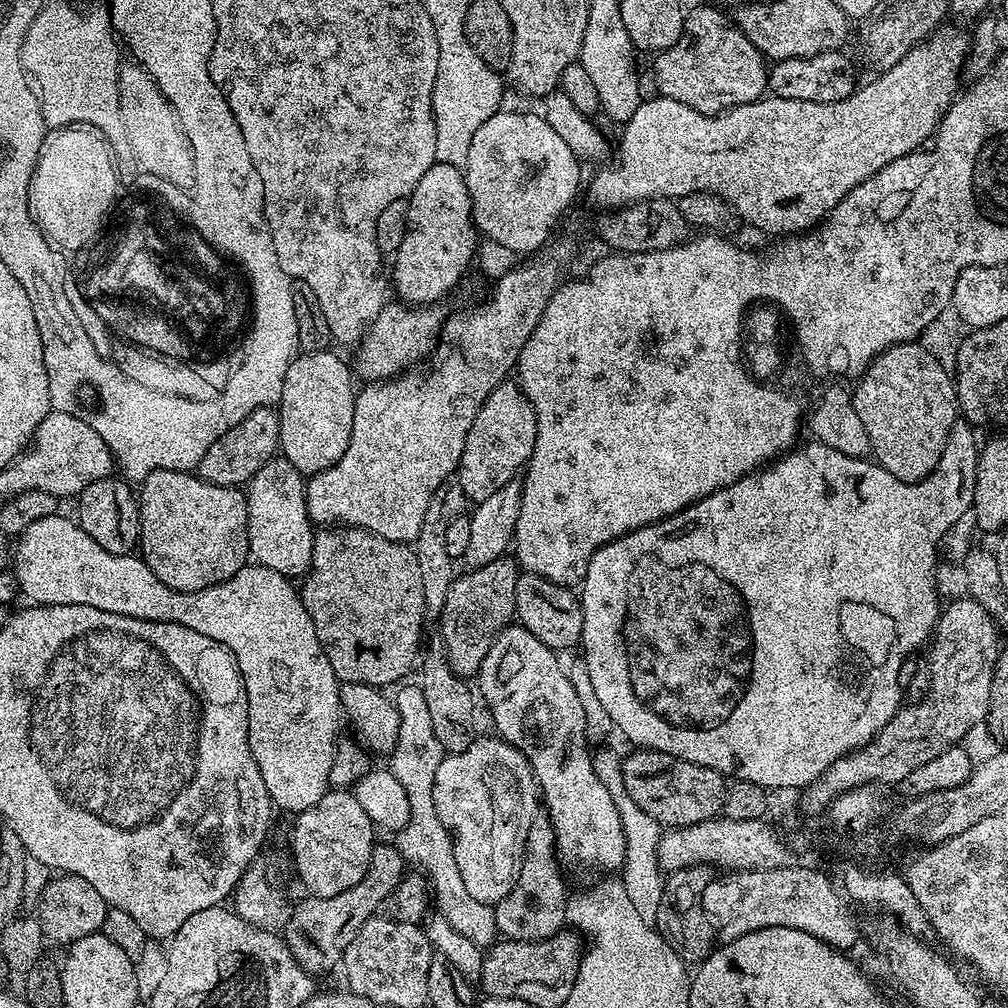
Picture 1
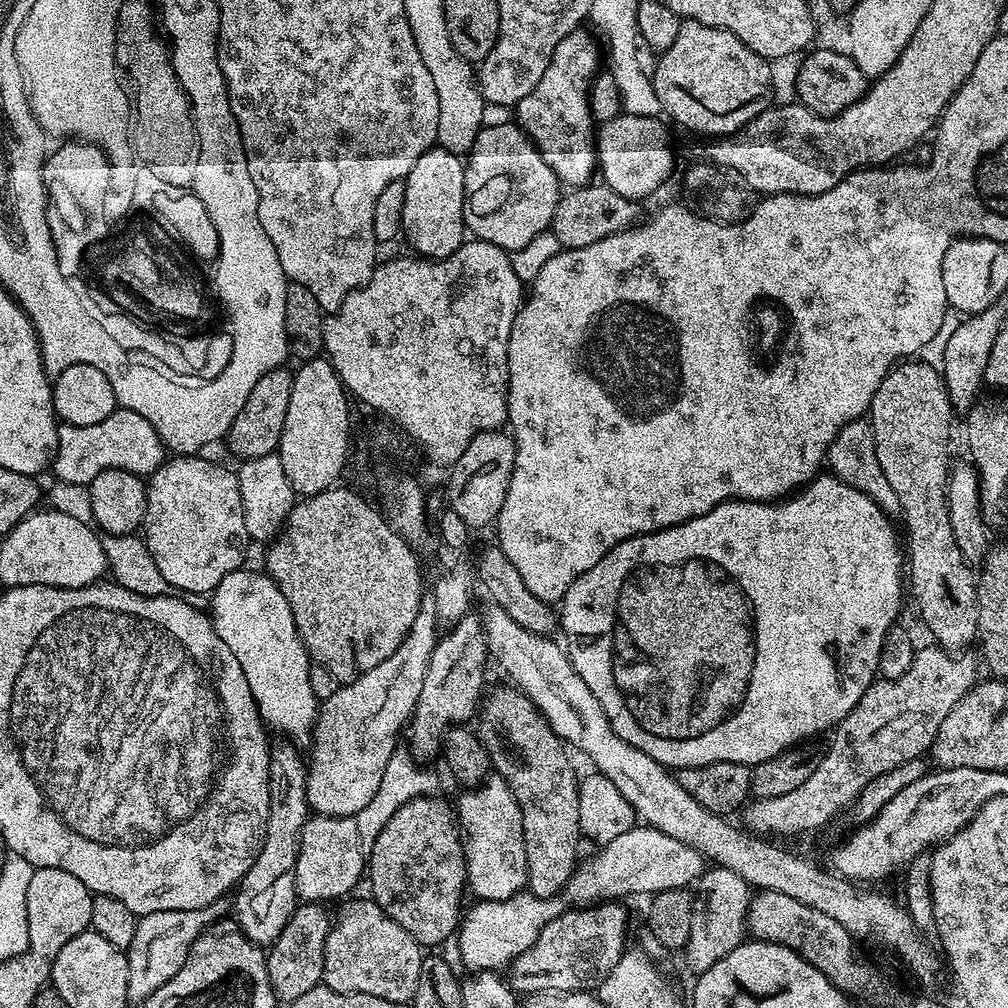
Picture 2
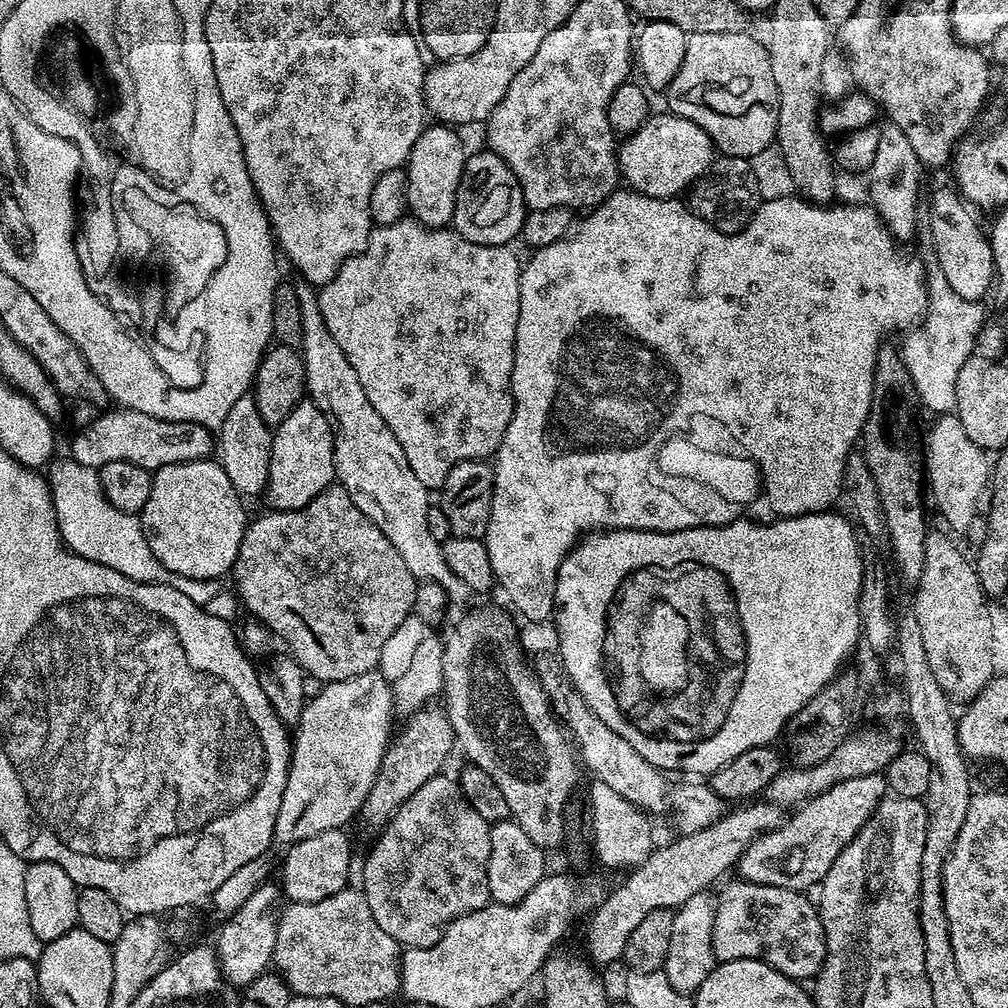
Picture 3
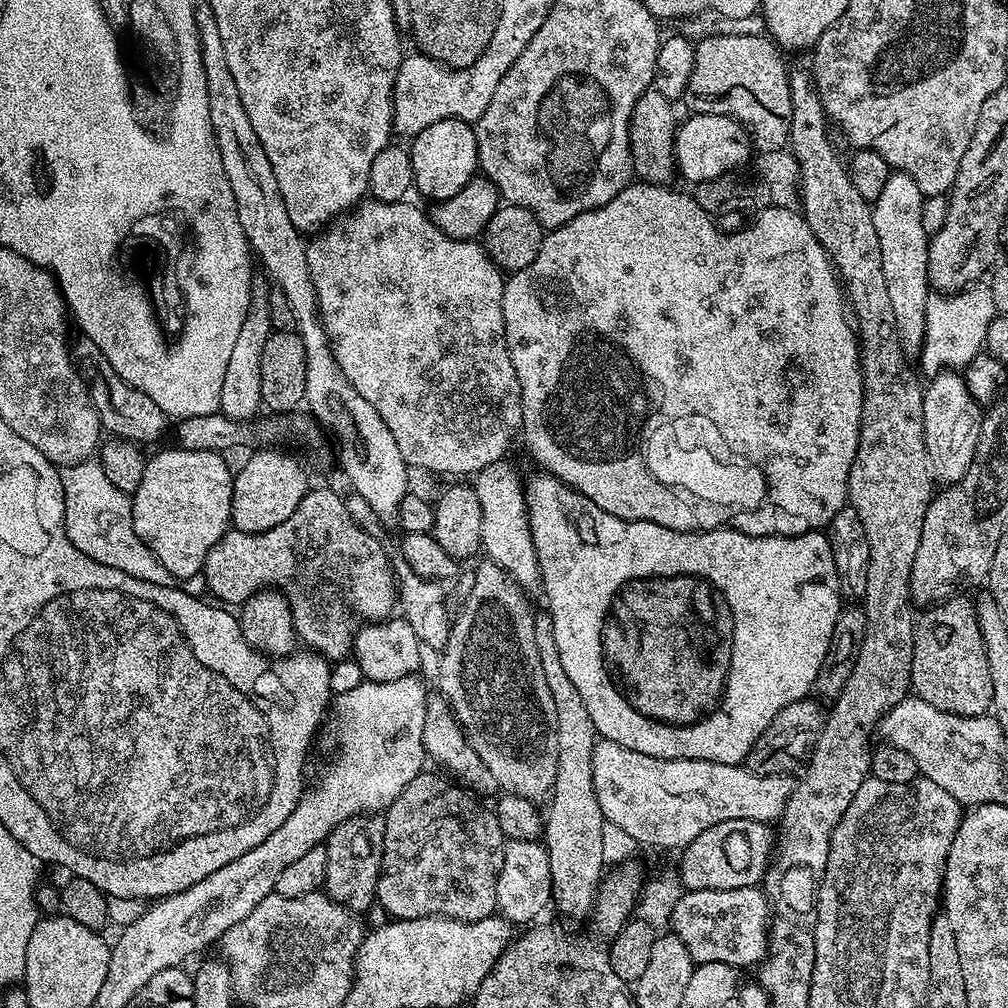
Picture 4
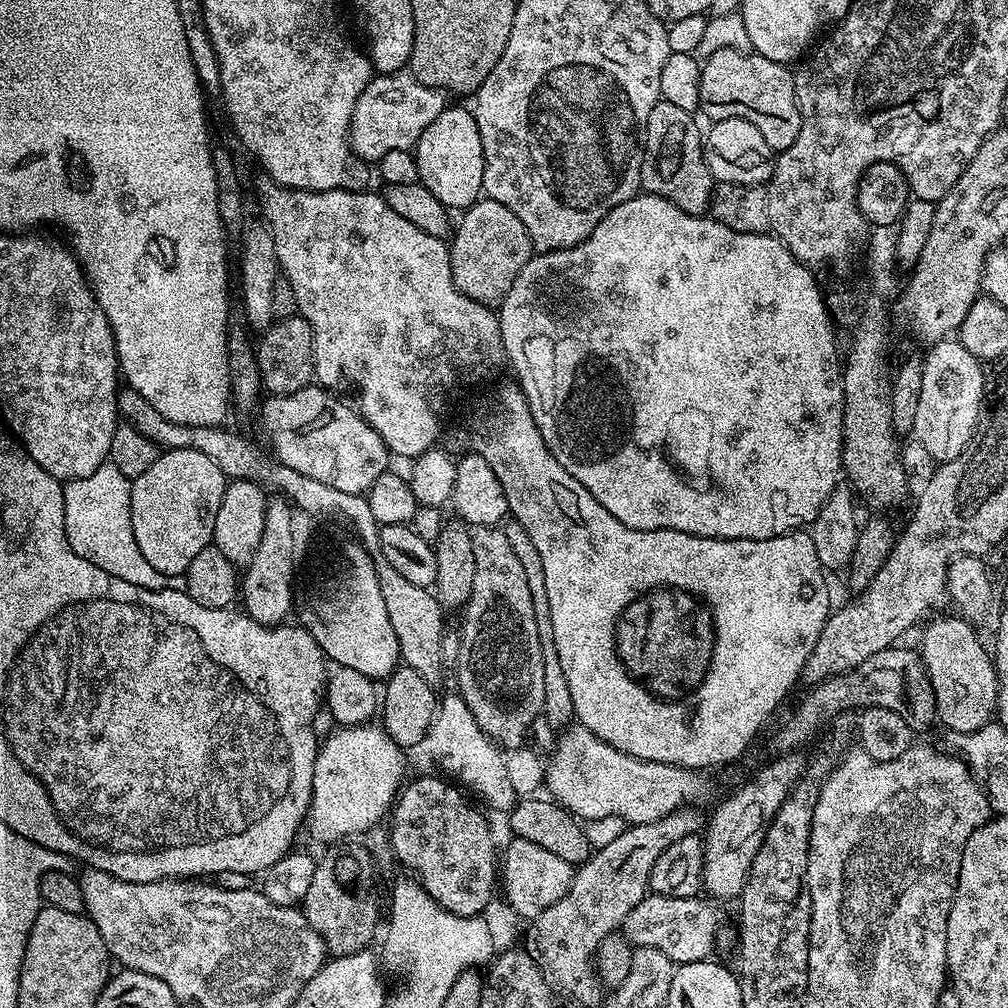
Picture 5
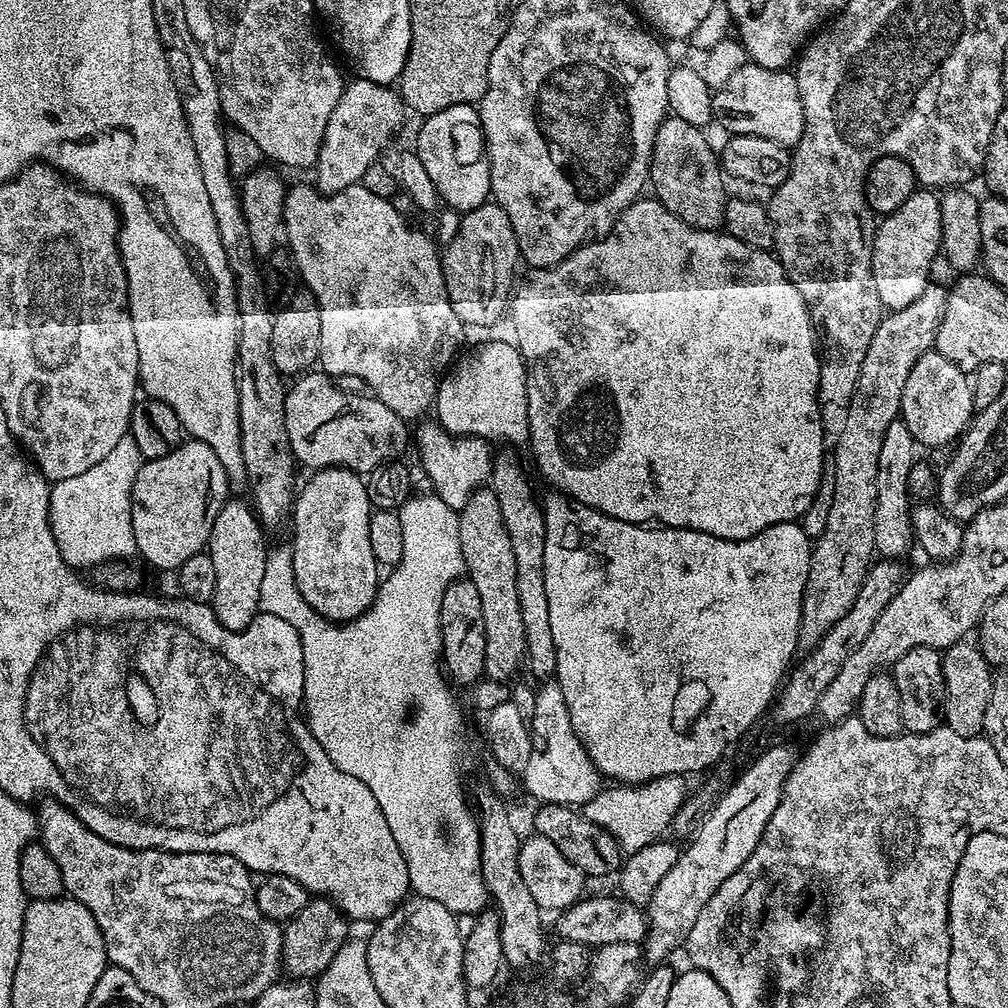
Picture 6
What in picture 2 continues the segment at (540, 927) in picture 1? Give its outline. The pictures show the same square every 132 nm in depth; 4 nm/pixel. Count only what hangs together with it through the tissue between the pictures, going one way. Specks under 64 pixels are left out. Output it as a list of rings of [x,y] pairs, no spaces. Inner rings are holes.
[[[512,686],[507,687],[500,688],[489,696],[487,693],[482,704],[482,711],[478,716],[478,720],[484,723],[484,729],[479,729],[478,735],[484,744],[484,749],[488,752],[488,759],[495,775],[501,776],[506,786],[510,786],[520,807],[526,842],[527,891],[543,900],[550,900],[563,893],[566,882],[572,876],[572,871],[578,863],[575,850],[578,840],[582,837],[578,818],[578,790],[580,789],[578,772],[572,769],[572,764],[564,753],[566,751],[564,741],[549,726],[544,715],[536,709],[523,692]]]

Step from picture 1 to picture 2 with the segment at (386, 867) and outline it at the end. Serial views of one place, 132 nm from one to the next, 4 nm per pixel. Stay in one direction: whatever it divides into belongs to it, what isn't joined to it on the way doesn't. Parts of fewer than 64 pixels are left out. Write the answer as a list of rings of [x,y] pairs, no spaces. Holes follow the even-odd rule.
[[[304,902],[286,919],[282,934],[267,949],[268,973],[270,986],[274,990],[277,1001],[285,1005],[294,1002],[294,998],[302,998],[309,990],[321,987],[324,978],[324,951],[328,931],[334,926],[333,917],[323,903]]]

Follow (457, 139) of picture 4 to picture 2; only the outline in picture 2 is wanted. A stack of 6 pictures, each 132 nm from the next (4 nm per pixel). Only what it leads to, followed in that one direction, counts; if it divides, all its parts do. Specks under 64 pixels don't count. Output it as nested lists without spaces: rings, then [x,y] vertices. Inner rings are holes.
[[[433,146],[426,150],[426,154],[422,154],[422,158],[418,158],[418,162],[414,162],[414,170],[410,170],[410,174],[403,180],[406,186],[406,202],[402,206],[402,236],[403,239],[408,239],[408,244],[413,253],[417,257],[426,260],[441,260],[450,254],[454,254],[454,250],[458,250],[466,243],[466,229],[464,227],[464,165],[465,161],[461,159],[457,153],[446,150],[439,146]]]

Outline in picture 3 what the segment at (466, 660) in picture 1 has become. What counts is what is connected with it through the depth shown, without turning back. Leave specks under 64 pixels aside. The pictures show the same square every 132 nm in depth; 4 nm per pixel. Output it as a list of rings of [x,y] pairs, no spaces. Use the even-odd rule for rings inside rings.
[[[429,702],[405,720],[408,721],[405,722],[404,729],[400,733],[397,731],[391,739],[374,784],[358,813],[359,819],[364,819],[375,830],[390,823],[392,815],[420,786],[441,775],[443,768],[440,767],[447,762],[452,748],[454,752],[450,718],[439,703]]]

